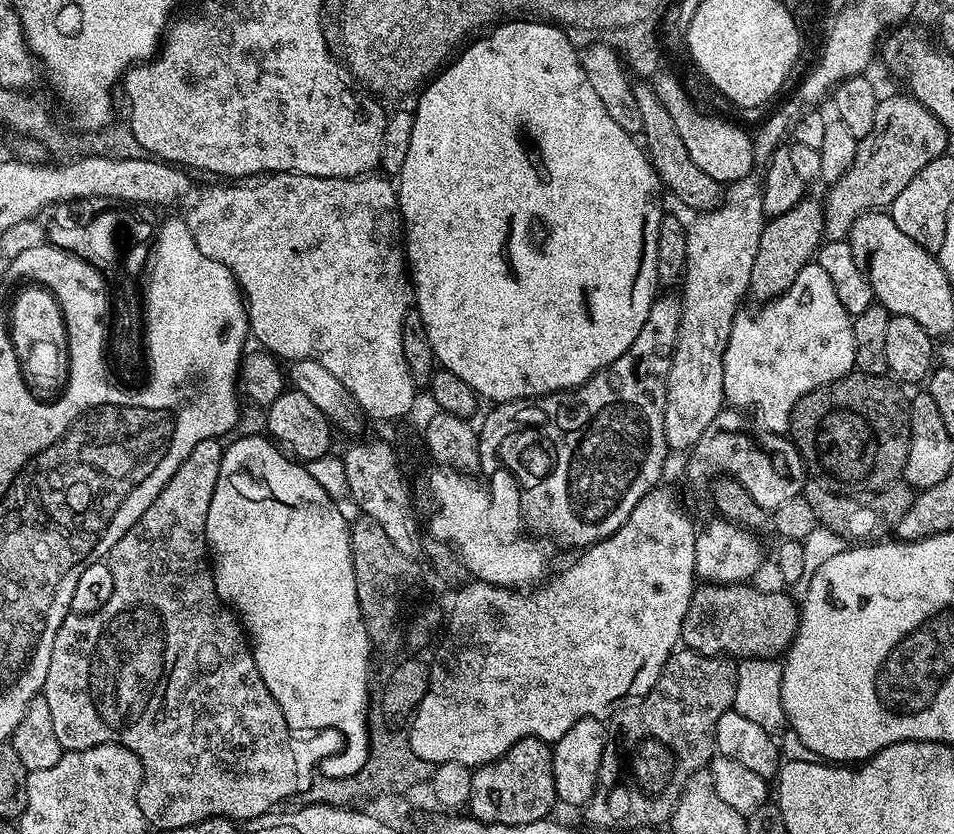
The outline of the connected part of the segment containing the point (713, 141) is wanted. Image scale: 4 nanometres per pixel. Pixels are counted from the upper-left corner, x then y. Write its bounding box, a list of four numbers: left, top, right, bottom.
[654,71,758,186]

